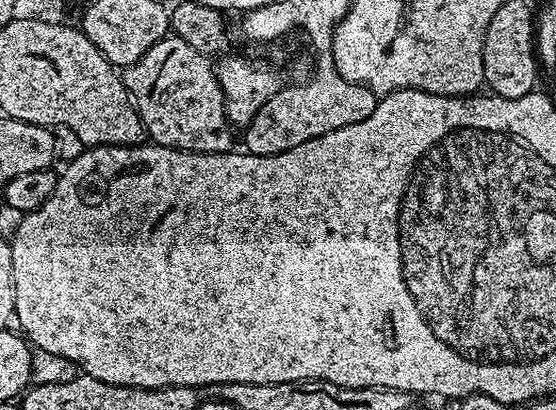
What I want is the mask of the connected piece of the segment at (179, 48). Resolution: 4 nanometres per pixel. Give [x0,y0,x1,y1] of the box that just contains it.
[123,36,234,153]

